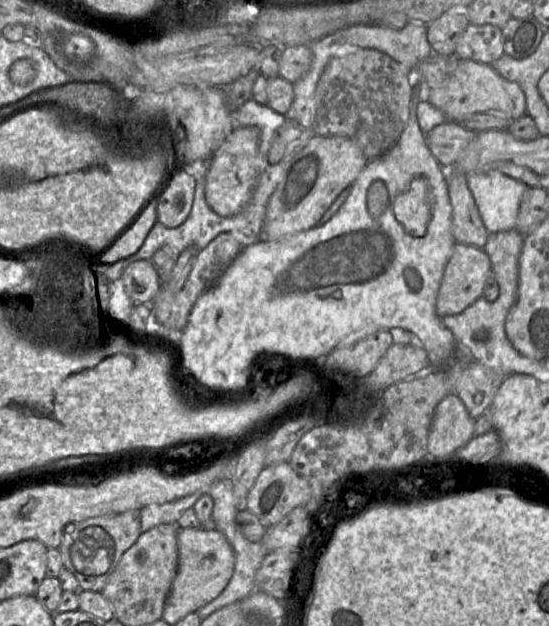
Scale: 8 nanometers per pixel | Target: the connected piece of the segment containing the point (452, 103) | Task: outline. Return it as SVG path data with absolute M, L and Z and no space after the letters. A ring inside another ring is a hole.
M457 60L457 67L445 85L426 89L425 99L444 113L448 121L461 123L468 116L482 112L499 112L517 120L526 114L526 100L521 88L501 77L491 65L471 60Z

